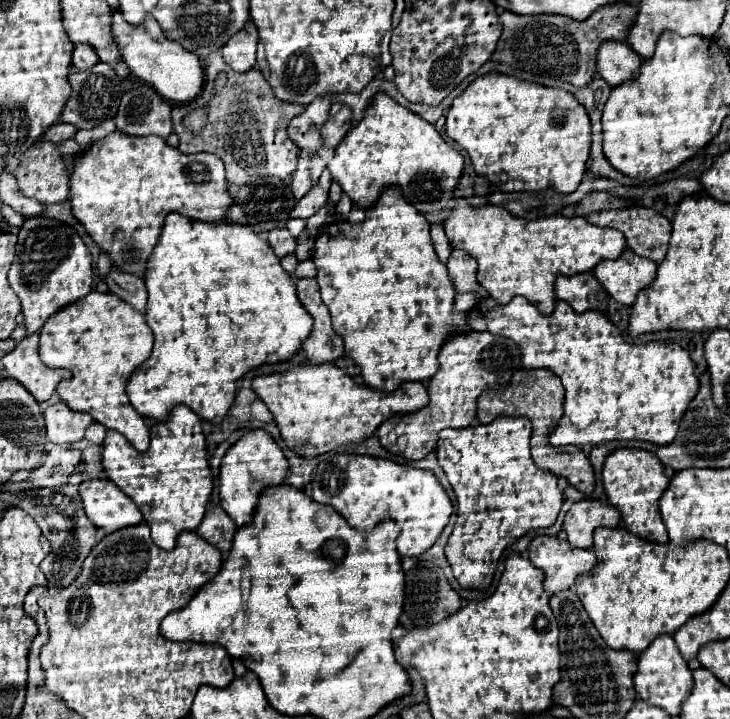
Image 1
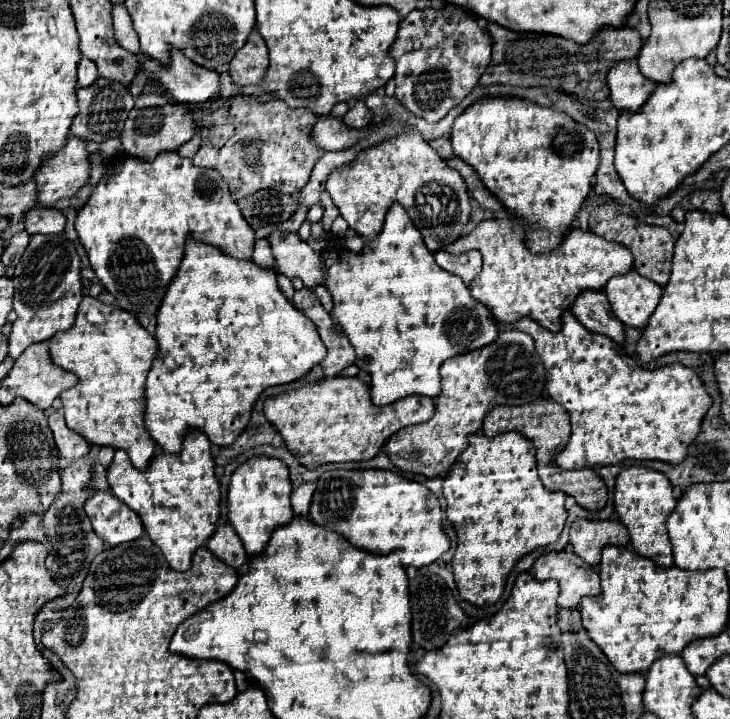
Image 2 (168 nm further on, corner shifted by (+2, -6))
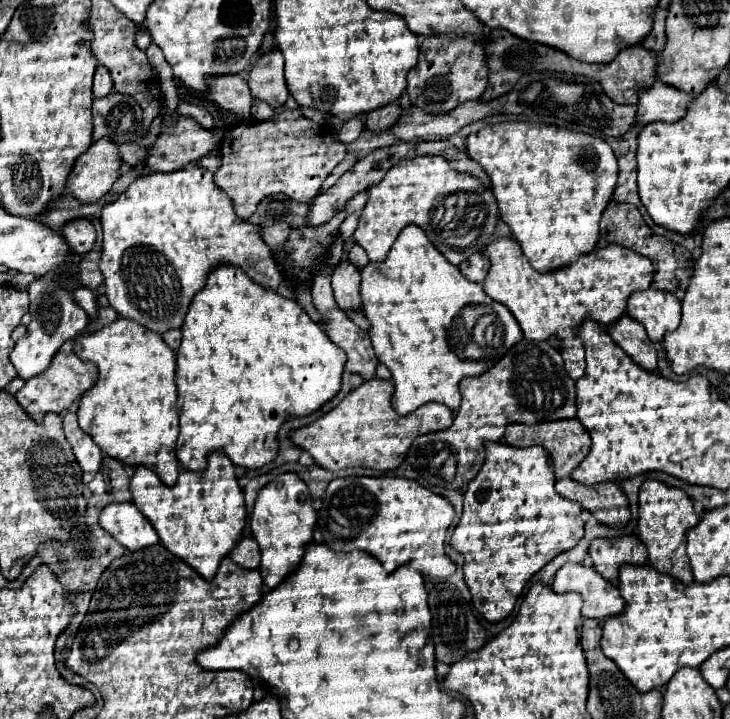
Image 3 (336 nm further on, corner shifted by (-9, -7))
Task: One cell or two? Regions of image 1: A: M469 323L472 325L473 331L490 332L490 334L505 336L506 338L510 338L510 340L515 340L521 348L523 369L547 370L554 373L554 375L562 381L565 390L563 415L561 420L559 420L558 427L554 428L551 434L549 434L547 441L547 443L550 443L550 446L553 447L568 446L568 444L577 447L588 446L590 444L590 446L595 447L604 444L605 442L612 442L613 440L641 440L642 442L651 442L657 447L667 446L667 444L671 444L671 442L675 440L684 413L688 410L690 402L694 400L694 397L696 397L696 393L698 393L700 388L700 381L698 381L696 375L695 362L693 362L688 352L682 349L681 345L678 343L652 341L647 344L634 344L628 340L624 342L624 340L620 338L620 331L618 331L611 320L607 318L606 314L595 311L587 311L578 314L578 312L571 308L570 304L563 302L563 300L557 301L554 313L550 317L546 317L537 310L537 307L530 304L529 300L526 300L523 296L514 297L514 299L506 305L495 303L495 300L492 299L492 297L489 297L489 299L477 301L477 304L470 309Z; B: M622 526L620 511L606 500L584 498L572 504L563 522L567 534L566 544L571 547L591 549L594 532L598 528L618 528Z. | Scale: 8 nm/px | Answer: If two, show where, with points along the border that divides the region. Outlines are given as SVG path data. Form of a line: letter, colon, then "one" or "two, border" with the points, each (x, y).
A: one
B: one

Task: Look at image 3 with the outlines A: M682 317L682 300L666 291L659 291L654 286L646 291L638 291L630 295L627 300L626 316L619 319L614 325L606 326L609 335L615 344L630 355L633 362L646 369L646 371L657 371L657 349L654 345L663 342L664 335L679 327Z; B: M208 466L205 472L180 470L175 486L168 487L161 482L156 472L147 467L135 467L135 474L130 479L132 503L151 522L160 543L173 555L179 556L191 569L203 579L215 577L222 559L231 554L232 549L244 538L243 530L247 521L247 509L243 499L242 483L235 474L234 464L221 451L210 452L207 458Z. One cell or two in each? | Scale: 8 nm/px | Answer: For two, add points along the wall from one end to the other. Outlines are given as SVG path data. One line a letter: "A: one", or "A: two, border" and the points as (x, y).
A: two, border (626, 316), (634, 318), (642, 326), (647, 338), (653, 344)
B: one

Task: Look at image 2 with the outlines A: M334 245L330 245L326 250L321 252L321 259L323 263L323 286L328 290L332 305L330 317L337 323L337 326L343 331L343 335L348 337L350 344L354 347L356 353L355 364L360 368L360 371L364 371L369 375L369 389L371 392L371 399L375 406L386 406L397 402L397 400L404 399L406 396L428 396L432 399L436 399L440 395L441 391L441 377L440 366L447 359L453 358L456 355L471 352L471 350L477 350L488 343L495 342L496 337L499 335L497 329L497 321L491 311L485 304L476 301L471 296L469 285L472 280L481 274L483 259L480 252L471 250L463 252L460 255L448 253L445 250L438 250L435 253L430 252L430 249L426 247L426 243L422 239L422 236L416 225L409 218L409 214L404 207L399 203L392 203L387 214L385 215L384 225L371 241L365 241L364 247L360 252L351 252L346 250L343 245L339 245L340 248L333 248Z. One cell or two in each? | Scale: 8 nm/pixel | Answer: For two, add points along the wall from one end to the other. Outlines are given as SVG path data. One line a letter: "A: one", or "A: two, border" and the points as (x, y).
A: two, border (434, 253), (434, 260), (443, 269), (455, 273), (468, 287)

